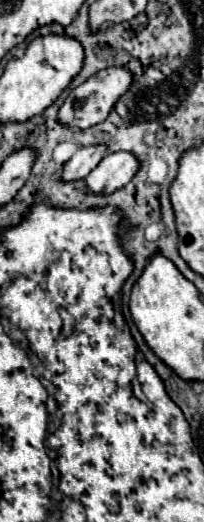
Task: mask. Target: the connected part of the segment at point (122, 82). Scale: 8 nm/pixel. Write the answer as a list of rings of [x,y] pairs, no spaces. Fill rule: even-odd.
[[[107,67],[103,71],[99,71],[97,75],[93,75],[91,79],[87,79],[83,85],[79,85],[77,89],[73,89],[65,103],[61,105],[59,109],[59,123],[61,125],[67,125],[67,127],[75,127],[75,129],[87,129],[87,127],[93,127],[101,121],[107,119],[109,111],[113,109],[115,101],[129,89],[133,81],[133,75],[123,69],[123,67]]]

